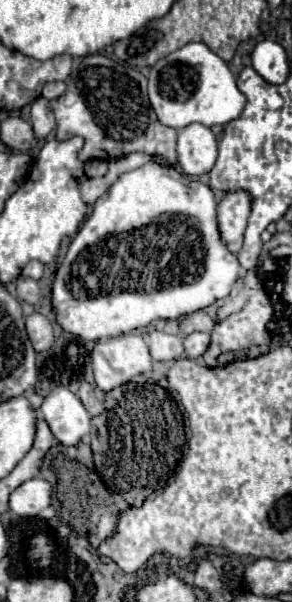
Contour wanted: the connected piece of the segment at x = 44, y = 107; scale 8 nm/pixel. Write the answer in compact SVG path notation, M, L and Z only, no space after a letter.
M38 97L38 101L34 101L34 105L32 105L30 123L32 123L34 135L38 141L46 139L50 135L50 131L54 129L54 113L52 113L48 101L42 101L42 97Z

